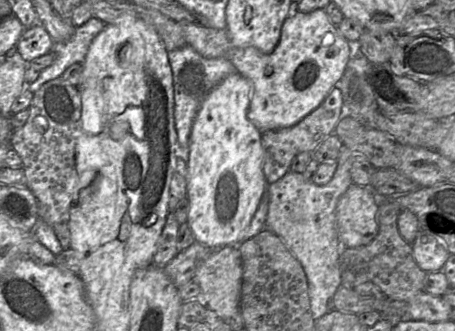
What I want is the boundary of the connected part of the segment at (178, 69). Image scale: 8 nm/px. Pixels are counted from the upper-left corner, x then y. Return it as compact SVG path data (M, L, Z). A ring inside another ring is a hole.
M190 45L168 52L173 75L174 122L178 145L189 153L190 135L195 117L208 93L227 76L236 73L236 68L226 58L206 58Z

